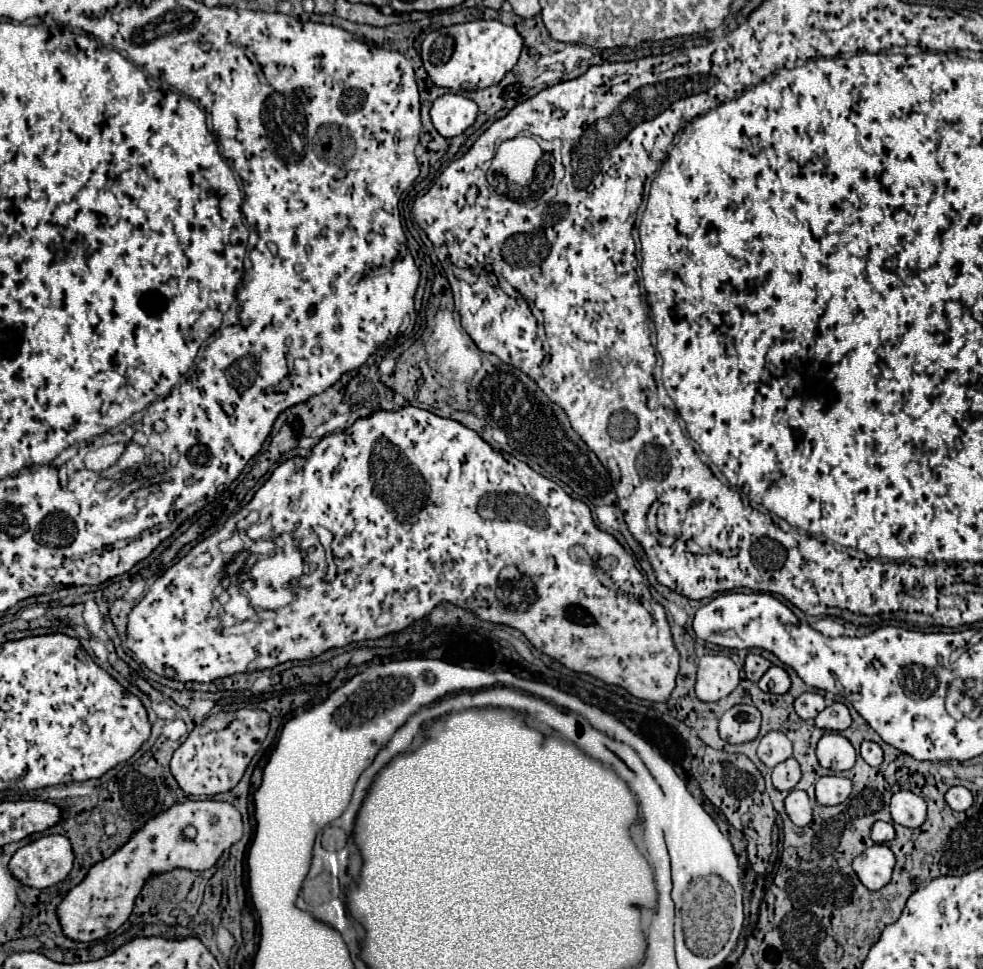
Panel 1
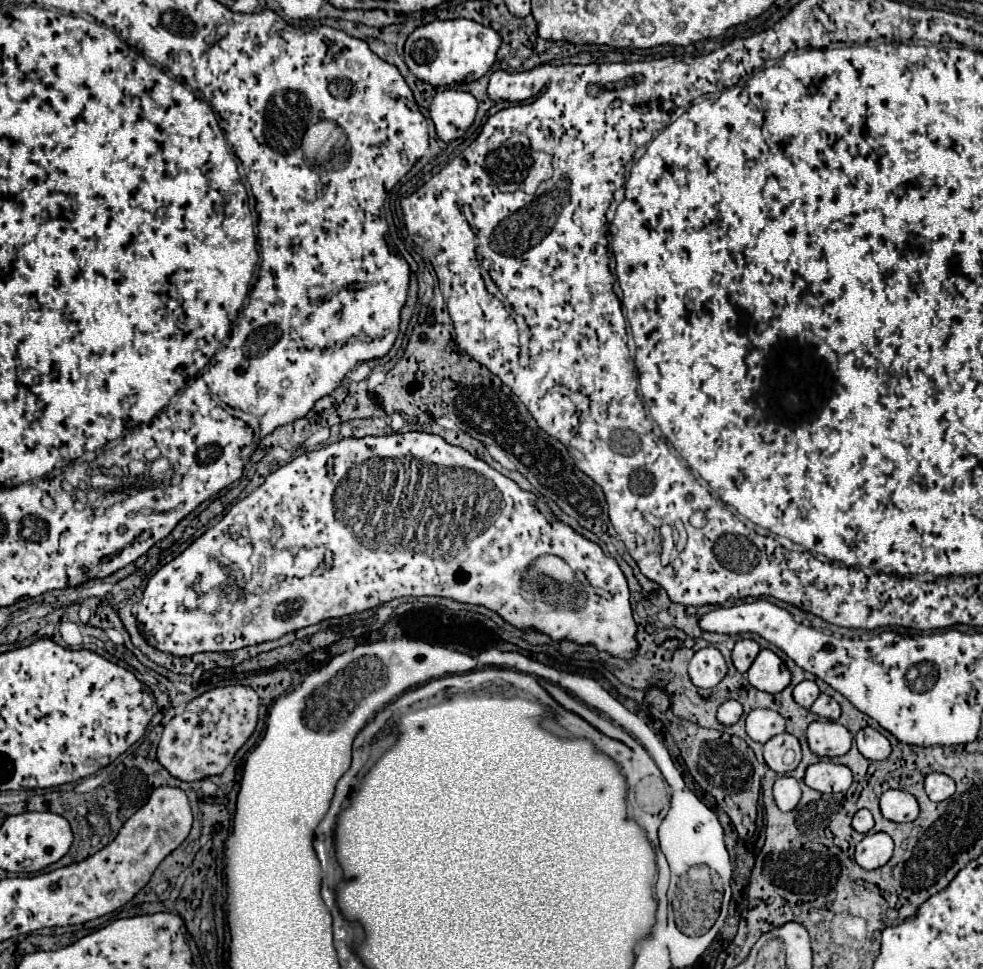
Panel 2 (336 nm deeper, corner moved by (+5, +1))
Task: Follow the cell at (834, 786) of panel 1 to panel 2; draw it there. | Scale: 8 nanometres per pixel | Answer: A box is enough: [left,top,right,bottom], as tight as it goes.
[804,761,852,793]

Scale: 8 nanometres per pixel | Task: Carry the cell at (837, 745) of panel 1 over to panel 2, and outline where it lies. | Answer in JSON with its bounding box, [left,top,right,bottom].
[808,721,852,757]

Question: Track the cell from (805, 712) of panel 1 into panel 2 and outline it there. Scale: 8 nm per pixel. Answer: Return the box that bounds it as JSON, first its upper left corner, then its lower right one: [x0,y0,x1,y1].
[794,681,820,709]

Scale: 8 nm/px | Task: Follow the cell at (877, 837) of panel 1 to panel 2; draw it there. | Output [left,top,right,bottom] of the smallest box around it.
[852,809,874,833]

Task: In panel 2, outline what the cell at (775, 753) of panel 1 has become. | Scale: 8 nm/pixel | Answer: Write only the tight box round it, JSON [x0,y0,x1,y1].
[746,709,784,743]

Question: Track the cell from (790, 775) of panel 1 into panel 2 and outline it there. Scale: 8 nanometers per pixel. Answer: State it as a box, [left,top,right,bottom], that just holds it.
[764,733,802,775]

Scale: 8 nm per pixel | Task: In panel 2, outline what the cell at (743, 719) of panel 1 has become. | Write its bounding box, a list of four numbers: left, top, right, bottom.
[718,699,742,725]

